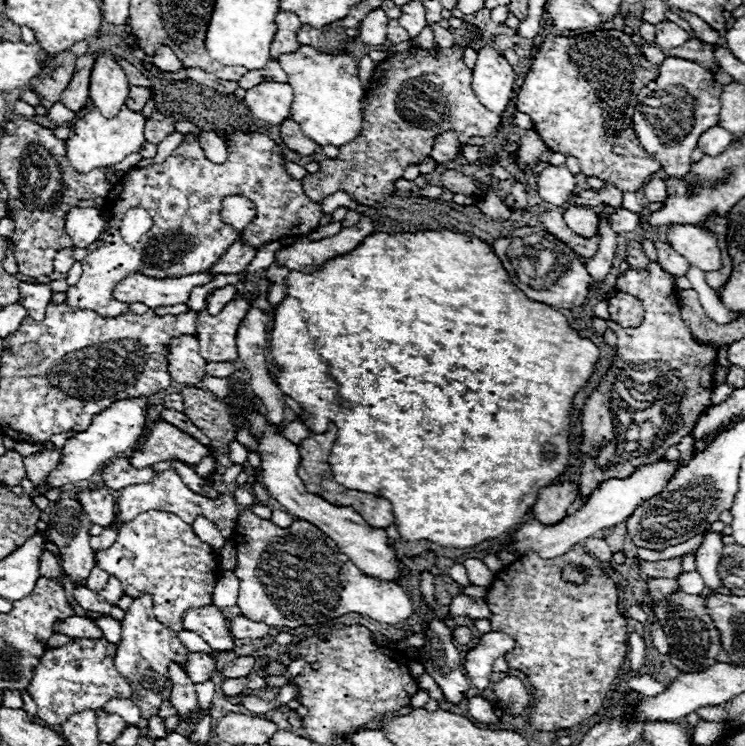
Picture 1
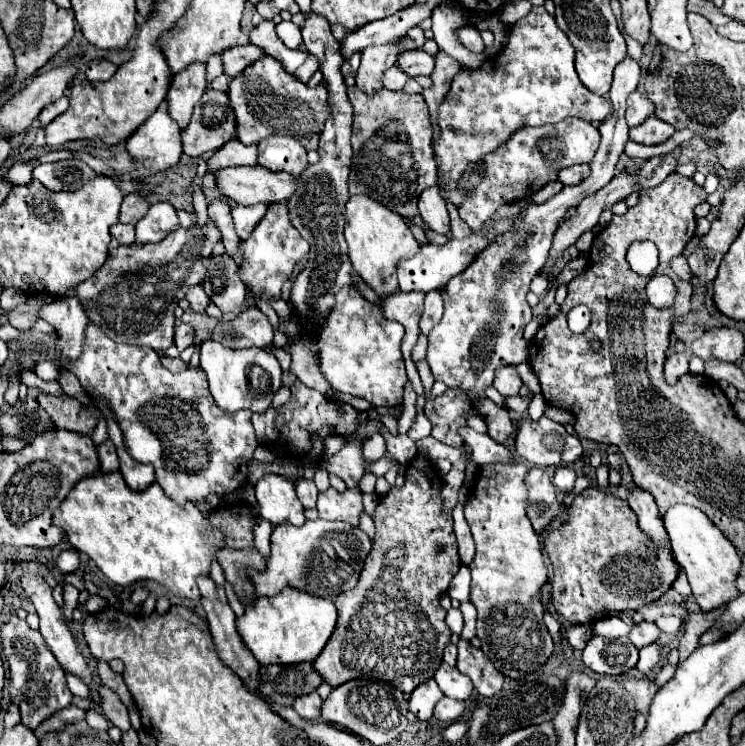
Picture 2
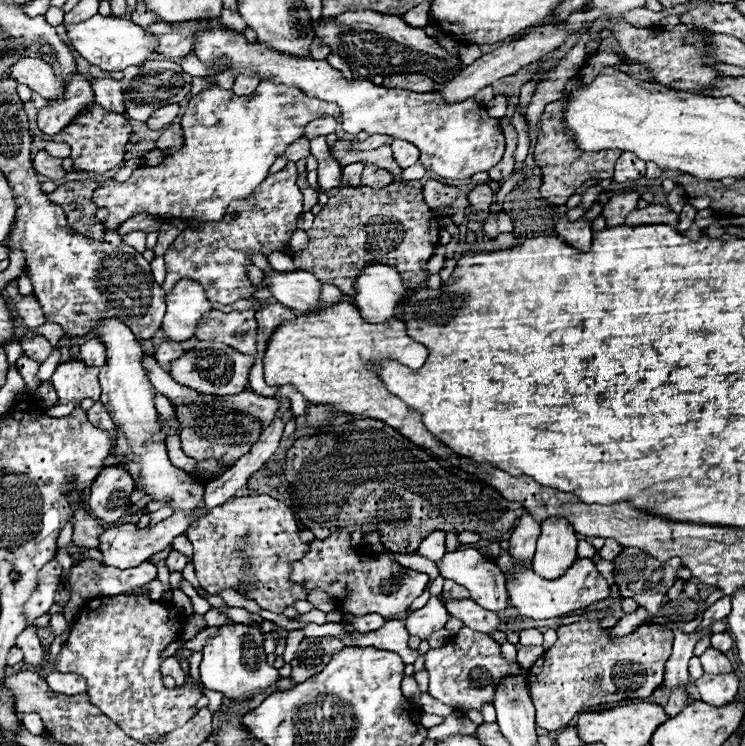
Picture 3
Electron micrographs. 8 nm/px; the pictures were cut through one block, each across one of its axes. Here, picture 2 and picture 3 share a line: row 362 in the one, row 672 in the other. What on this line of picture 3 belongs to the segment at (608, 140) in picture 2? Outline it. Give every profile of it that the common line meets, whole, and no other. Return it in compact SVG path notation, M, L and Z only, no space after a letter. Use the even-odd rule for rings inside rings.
M462 628L440 650L428 650L424 658L426 658L426 670L430 674L430 688L428 688L430 696L462 712L480 710L484 702L492 702L494 684L500 678L514 672L512 664L500 656L500 644L494 642L488 634L472 632L470 628Z

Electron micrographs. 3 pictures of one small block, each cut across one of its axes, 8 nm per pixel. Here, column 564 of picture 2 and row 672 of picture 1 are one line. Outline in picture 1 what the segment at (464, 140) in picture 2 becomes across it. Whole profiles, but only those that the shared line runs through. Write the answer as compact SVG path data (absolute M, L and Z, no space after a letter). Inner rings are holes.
M106 638L100 640L74 640L62 648L50 648L42 662L36 666L32 684L28 688L30 696L38 706L38 718L48 726L58 726L72 716L74 712L82 712L86 708L98 710L112 698L130 698L132 688L122 678L114 666L116 646Z

